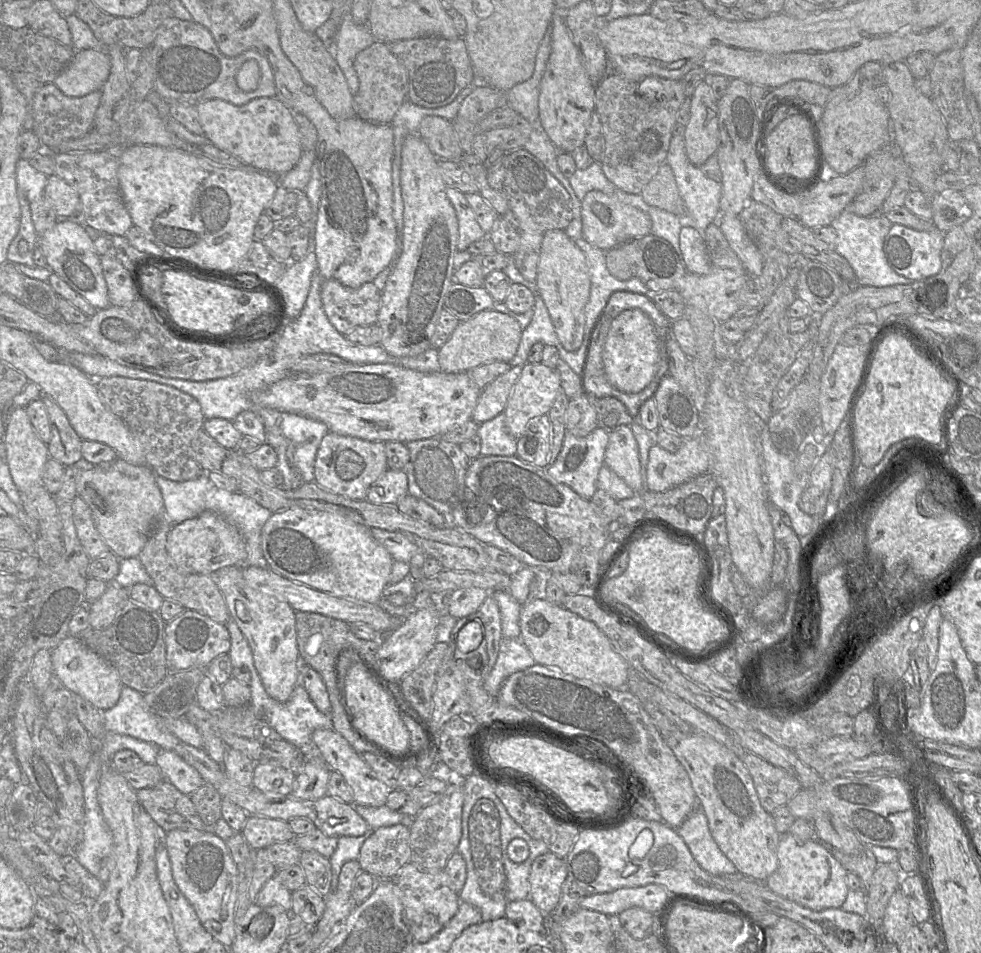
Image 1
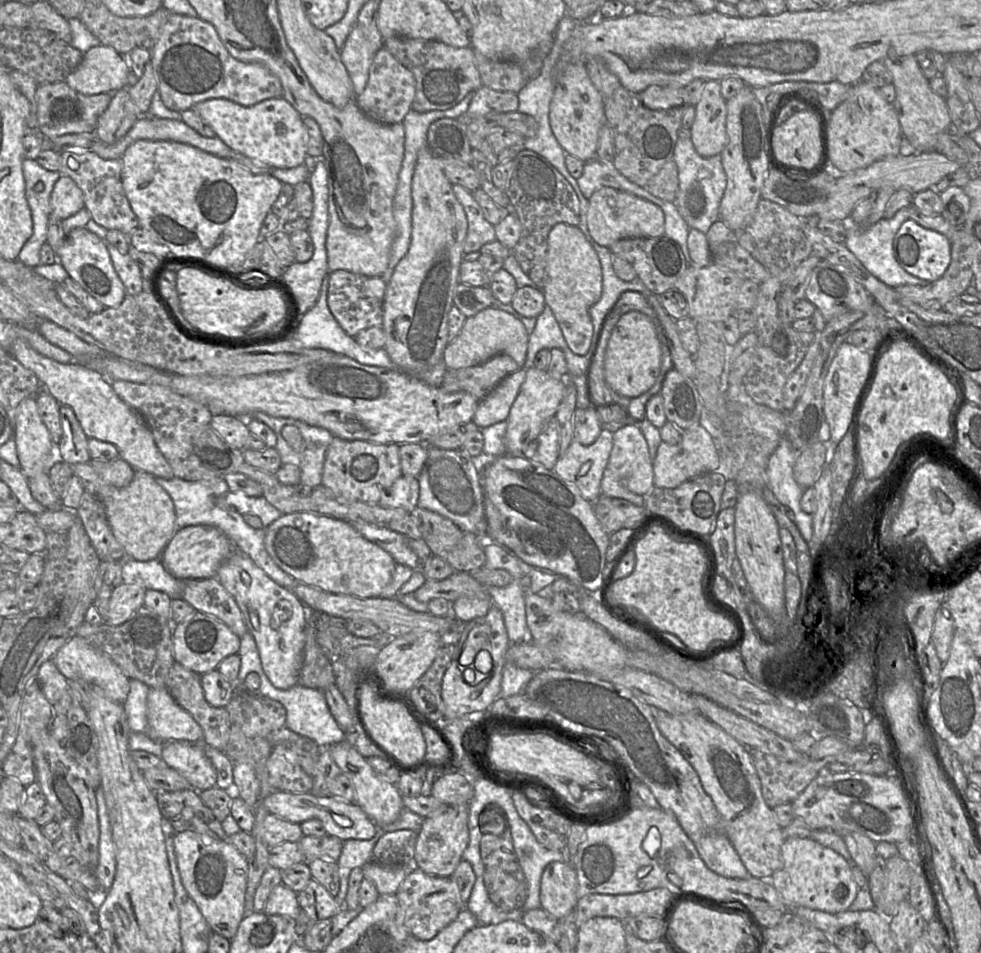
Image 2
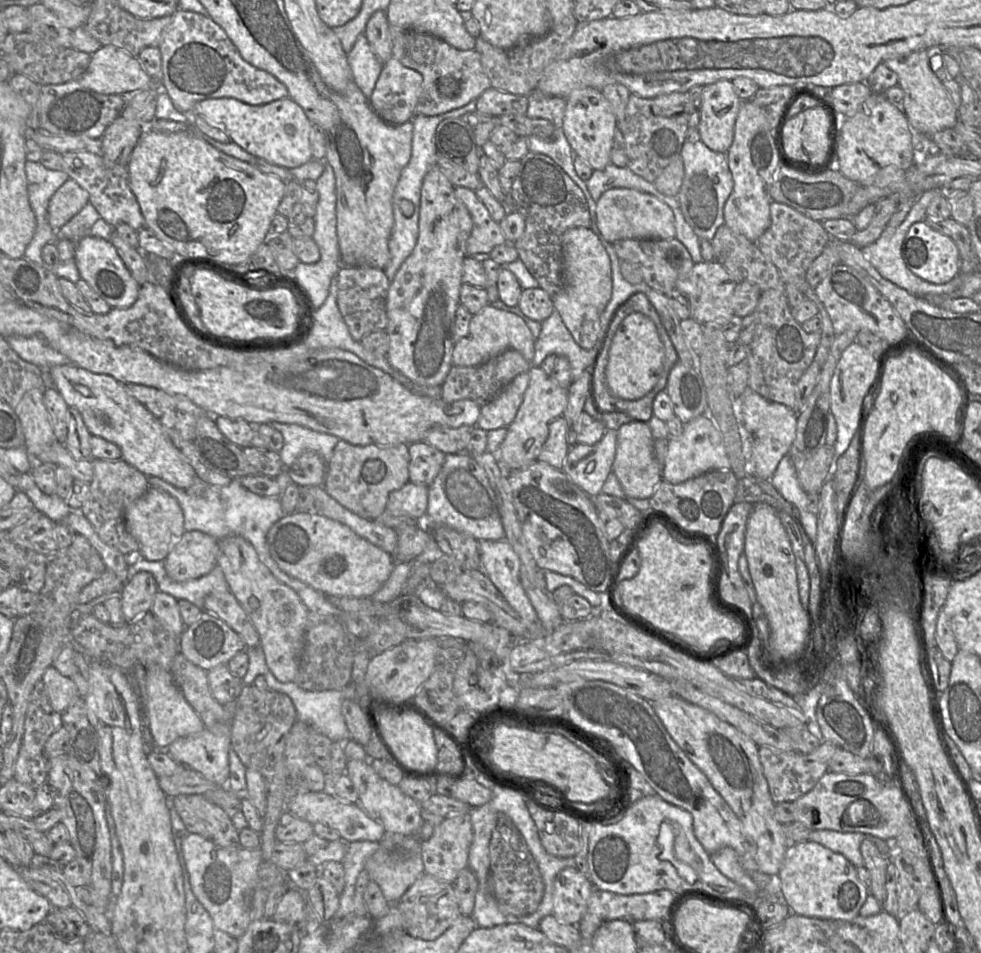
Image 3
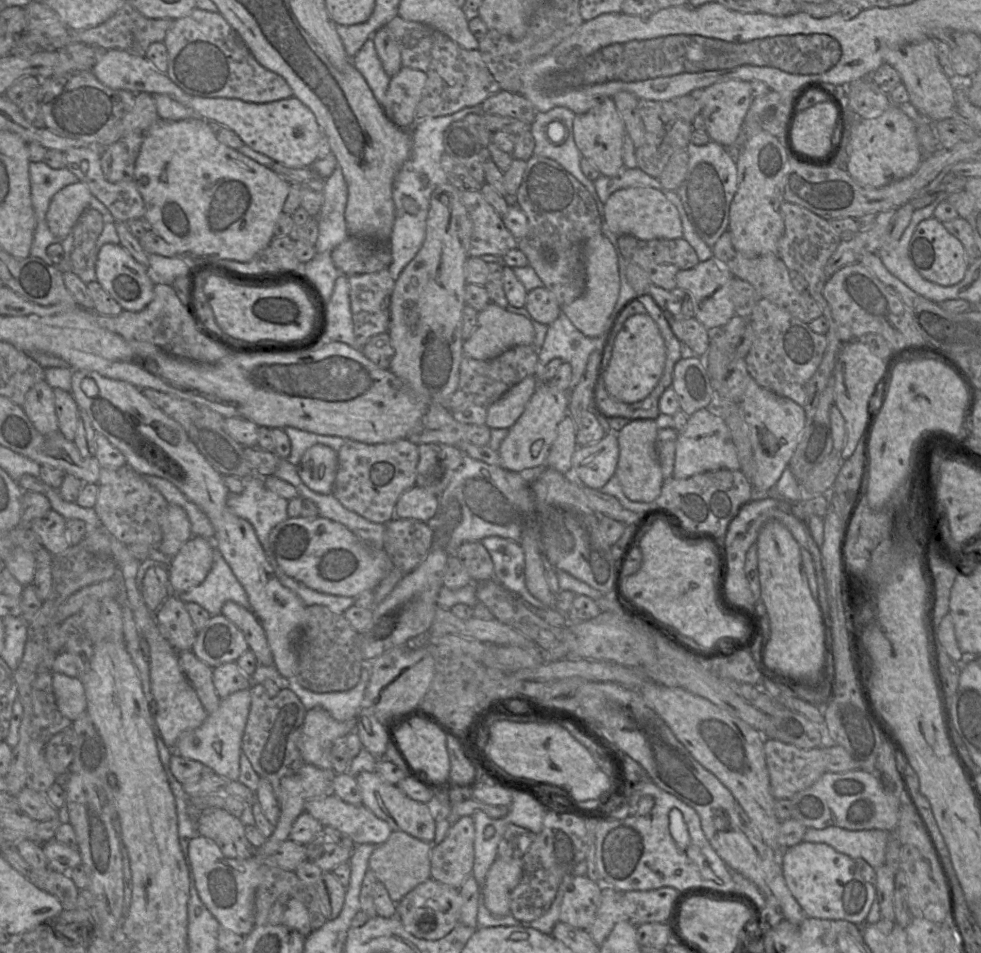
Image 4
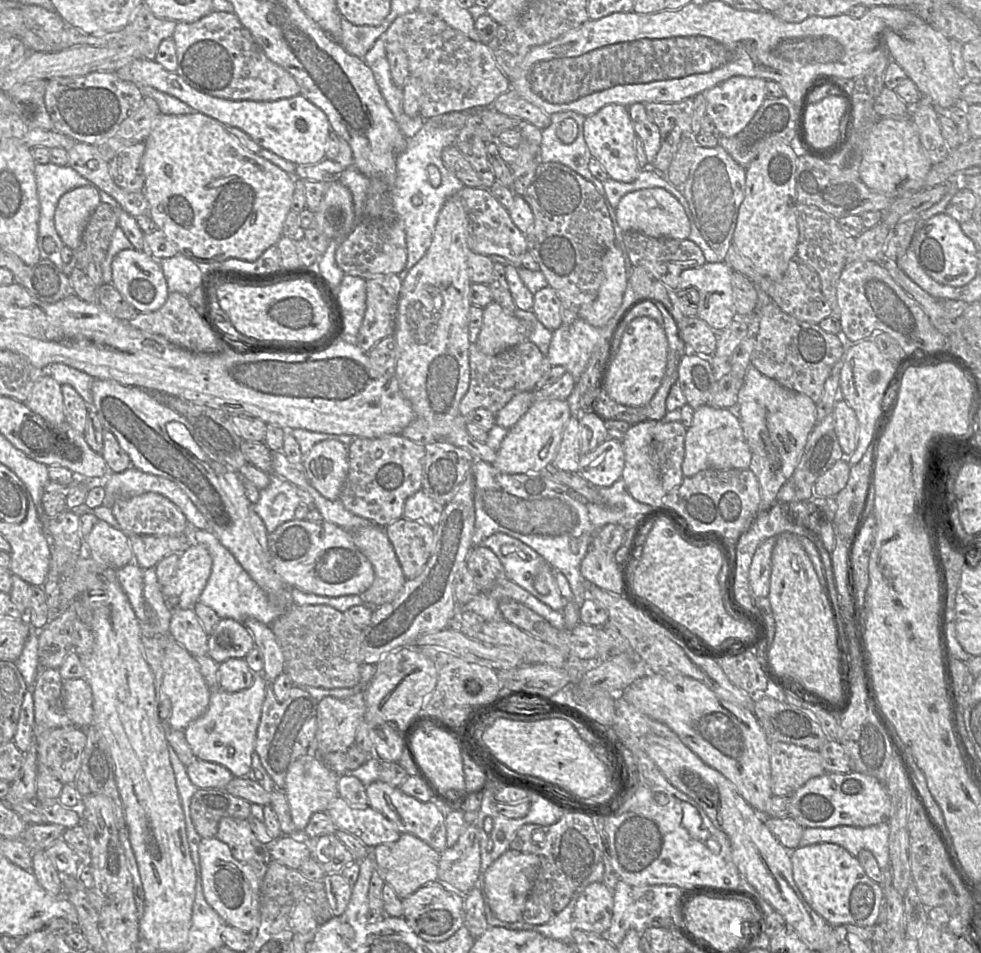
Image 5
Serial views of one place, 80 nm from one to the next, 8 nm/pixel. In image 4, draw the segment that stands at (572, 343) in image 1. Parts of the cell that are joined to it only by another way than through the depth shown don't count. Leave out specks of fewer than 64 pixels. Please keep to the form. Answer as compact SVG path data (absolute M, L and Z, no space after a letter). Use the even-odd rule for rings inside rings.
M601 234L589 238L583 247L587 271L586 287L583 294L561 308L572 324L587 337L598 337L605 330L620 292L620 276L617 250L609 239Z

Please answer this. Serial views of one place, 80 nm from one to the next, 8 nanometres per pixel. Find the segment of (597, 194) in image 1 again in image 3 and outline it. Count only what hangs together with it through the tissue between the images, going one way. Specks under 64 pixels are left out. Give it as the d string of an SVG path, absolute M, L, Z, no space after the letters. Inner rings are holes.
M613 188L596 201L595 224L599 237L610 243L623 239L664 240L675 238L674 214L655 196L630 188Z

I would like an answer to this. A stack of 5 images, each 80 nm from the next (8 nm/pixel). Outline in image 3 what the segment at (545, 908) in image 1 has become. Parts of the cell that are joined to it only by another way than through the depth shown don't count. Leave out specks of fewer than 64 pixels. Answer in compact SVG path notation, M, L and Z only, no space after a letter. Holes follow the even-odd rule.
M562 869L553 882L553 915L566 924L577 925L594 888L586 874L578 869Z

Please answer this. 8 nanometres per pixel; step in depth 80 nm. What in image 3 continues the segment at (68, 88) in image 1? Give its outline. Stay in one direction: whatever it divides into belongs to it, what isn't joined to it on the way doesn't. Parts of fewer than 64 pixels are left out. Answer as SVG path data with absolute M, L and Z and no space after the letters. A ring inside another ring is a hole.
M102 46L91 55L80 83L101 94L120 94L125 97L154 86L154 79L139 60L114 46Z

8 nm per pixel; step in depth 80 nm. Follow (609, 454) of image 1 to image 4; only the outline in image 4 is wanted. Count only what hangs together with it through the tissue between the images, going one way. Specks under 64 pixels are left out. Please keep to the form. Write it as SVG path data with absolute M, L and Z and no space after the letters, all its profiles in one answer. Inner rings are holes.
M633 420L617 433L619 459L615 475L631 501L654 503L661 493L664 479L655 446L658 429L655 420Z

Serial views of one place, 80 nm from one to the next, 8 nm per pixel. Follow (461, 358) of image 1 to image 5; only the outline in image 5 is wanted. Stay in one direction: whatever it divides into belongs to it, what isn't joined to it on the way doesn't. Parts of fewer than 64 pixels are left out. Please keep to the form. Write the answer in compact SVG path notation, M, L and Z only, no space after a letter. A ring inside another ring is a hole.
M490 302L483 311L483 323L476 346L486 355L497 355L528 340L528 325L509 314L497 302Z

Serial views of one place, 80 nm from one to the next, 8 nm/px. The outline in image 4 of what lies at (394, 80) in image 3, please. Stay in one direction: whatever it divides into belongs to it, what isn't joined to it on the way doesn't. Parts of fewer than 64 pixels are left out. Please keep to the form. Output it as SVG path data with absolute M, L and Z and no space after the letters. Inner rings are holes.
M402 67L399 72L390 77L382 107L386 116L400 128L411 128L416 123L416 109L421 100L426 74L409 67Z

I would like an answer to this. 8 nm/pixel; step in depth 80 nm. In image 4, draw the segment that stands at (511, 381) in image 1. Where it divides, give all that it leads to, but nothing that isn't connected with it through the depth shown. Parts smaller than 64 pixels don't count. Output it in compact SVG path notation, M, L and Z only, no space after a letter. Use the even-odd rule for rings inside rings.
M528 376L510 388L498 401L487 408L485 426L490 429L510 429L522 415L538 381Z

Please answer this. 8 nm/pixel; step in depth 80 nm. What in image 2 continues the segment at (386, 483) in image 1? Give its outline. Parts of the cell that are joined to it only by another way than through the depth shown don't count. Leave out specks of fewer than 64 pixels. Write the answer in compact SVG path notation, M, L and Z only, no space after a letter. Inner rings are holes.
M402 475L381 493L379 505L386 508L403 509L409 514L418 506L419 483L416 478Z

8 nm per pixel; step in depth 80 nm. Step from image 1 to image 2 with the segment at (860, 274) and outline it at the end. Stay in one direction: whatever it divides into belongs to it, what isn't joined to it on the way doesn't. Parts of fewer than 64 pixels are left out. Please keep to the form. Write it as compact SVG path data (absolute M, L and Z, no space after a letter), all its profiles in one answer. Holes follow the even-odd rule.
M909 207L899 210L893 218L879 220L869 228L860 228L860 226L854 225L851 219L848 220L848 233L844 241L845 246L872 275L892 288L902 285L926 285L931 283L912 276L896 260L892 243L897 231L907 219L909 219Z

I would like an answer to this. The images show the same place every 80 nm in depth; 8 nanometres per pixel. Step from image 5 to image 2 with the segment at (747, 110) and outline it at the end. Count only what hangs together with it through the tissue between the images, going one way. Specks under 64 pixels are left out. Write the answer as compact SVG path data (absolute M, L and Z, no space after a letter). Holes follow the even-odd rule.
M705 81L695 107L695 120L691 125L690 139L696 152L705 158L721 154L728 143L726 132L727 100L721 94L720 81Z

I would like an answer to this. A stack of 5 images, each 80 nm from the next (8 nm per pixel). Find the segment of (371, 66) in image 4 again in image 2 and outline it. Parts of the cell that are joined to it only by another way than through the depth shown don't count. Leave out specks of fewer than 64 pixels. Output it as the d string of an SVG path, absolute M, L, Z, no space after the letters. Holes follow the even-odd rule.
M357 25L353 27L340 50L340 57L348 71L356 96L363 92L367 84L374 55L375 49L363 31Z

